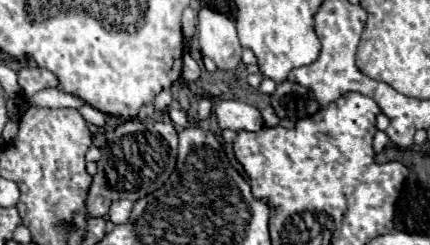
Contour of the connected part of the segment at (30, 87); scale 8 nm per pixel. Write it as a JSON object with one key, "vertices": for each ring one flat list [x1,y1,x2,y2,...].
{"vertices":[[22,68,18,72,20,78,20,86,24,88,24,96,26,100,30,100,38,90,44,90,46,86,56,86,58,80,54,78,54,74,50,74,48,70,42,68]]}

